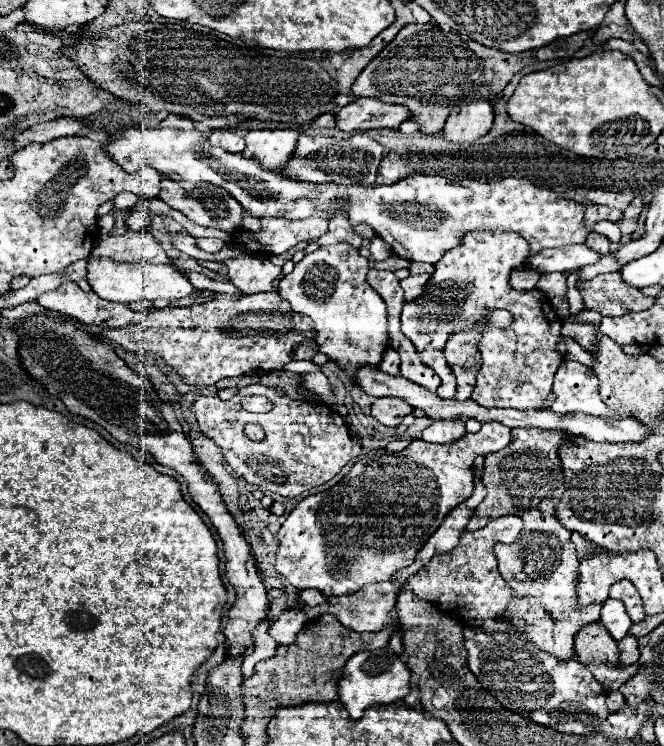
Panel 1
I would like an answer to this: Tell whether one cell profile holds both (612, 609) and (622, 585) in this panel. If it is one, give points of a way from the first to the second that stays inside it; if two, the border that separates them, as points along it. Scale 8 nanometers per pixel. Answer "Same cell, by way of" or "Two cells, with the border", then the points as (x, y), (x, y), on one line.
Two cells, with the border (608, 598), (620, 600), (625, 605), (629, 618), (631, 618), (631, 620), (634, 623)

